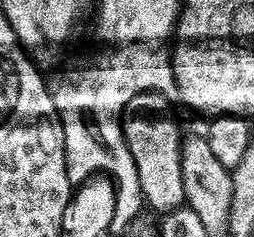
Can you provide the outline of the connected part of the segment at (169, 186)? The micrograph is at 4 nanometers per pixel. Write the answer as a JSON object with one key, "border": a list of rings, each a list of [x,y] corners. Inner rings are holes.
{"border":[[[143,92],[135,95],[122,113],[124,143],[136,165],[142,200],[159,215],[172,213],[182,208],[185,202],[181,165],[183,132],[178,123],[165,112],[169,105],[170,98],[158,93]]]}

